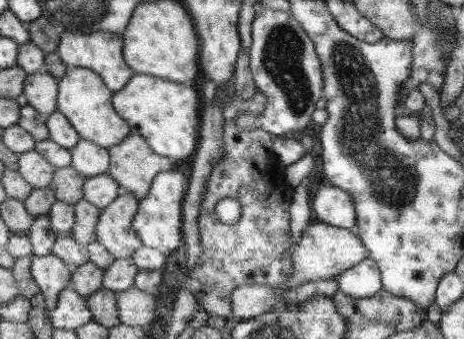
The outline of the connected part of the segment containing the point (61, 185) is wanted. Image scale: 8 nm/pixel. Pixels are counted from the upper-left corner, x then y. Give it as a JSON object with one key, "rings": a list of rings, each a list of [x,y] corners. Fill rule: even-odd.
{"rings":[[[73,167],[56,168],[50,188],[56,200],[74,205],[83,198],[82,187],[86,178]]]}

